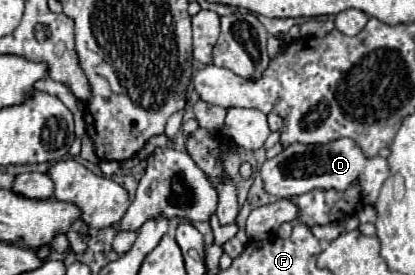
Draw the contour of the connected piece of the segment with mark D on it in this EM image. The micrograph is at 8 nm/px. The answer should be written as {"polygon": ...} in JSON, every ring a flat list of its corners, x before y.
{"polygon":[[337,139,327,145,301,145,293,143,285,147,277,157,267,159,261,167,261,179,265,183,265,191,275,197,295,197,309,191,345,191,353,183,359,185,361,195,371,203,377,199,377,193,389,177,389,167,385,157,367,157,361,147,353,139]]}

